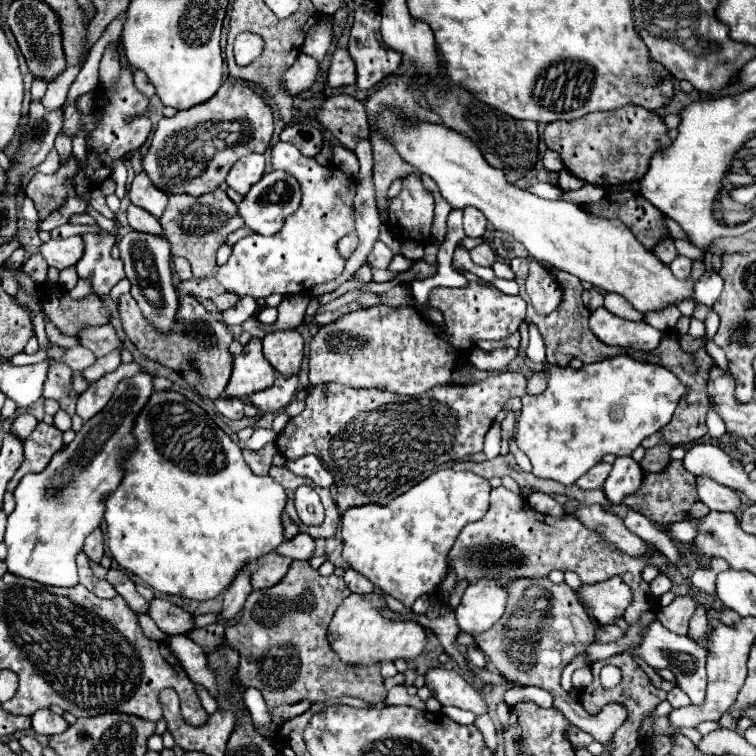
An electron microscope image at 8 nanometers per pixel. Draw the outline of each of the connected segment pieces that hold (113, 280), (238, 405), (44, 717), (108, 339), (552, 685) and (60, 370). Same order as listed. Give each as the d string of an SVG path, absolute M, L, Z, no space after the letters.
M102 230L100 234L84 234L84 256L76 264L78 278L92 282L92 294L106 296L110 290L126 278L124 264L120 258L112 258L112 248L116 244L116 236Z
M220 396L220 398L216 398L216 400L214 400L214 404L216 404L218 412L220 412L222 416L230 418L230 420L240 420L240 418L244 418L244 412L242 412L244 404L242 404L242 400L240 400L240 398Z
M38 710L36 714L32 714L32 732L34 734L44 734L44 736L54 736L60 734L68 728L68 722L54 714L52 710Z
M112 324L104 326L84 326L78 334L78 340L84 348L88 348L96 358L108 354L108 350L114 350L116 346L122 346L116 330Z
M516 578L508 582L508 606L504 616L496 626L492 626L492 630L488 630L488 640L476 640L476 644L496 664L506 680L552 692L554 702L560 704L560 712L570 720L570 724L592 734L594 740L608 744L614 730L626 720L626 708L622 704L606 704L600 714L590 716L560 686L560 676L566 664L586 652L594 640L594 624L568 584L552 584L548 578Z
M54 364L44 384L44 398L58 400L60 408L68 412L68 416L74 416L76 400L78 400L78 394L72 390L72 374L74 372L68 370L68 366Z

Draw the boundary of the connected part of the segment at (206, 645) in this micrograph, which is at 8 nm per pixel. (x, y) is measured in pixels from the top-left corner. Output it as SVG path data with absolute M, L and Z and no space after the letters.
M216 622L206 628L196 628L196 630L192 630L192 634L188 634L188 638L192 638L196 644L200 644L204 648L204 652L212 652L212 650L224 646L224 626L220 622Z

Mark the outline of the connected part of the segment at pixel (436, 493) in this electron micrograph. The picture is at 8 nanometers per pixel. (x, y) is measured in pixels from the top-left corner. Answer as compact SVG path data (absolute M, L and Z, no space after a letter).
M438 470L432 476L424 478L420 484L412 486L408 492L396 496L386 506L366 504L346 510L342 516L342 538L344 538L342 556L354 570L364 574L374 586L400 600L406 608L412 608L412 604L418 598L432 596L438 592L438 586L444 582L448 574L448 552L456 536L460 534L462 526L480 520L488 512L488 506L490 506L490 486L486 478L480 478L472 472Z

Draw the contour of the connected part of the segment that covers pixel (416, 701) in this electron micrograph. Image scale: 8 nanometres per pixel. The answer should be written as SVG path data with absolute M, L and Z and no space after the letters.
M394 686L392 690L388 691L388 698L386 698L387 706L406 705L412 706L418 710L426 710L426 704L418 698L408 694L406 686Z

